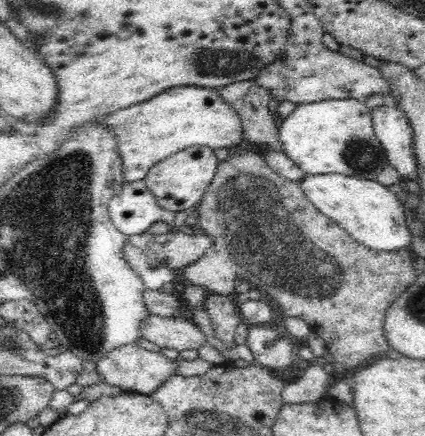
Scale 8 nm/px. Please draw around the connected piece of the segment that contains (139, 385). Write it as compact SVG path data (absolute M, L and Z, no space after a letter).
M131 344L108 351L105 357L96 363L95 371L99 373L101 381L107 385L121 387L123 391L150 396L161 384L166 382L168 377L178 374L176 367L175 360L167 358L159 352L149 351L137 344Z

